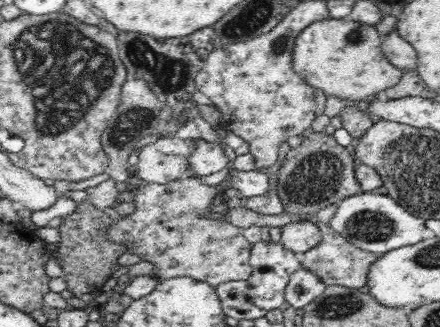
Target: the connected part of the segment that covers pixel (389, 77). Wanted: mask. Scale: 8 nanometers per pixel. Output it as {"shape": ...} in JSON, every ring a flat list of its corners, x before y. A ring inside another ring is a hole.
{"shape":[[327,18,313,23,295,39,293,69,311,87,341,99,355,102,394,86,403,77,401,69,395,69,381,53,381,37,371,25,361,25,347,18]]}

